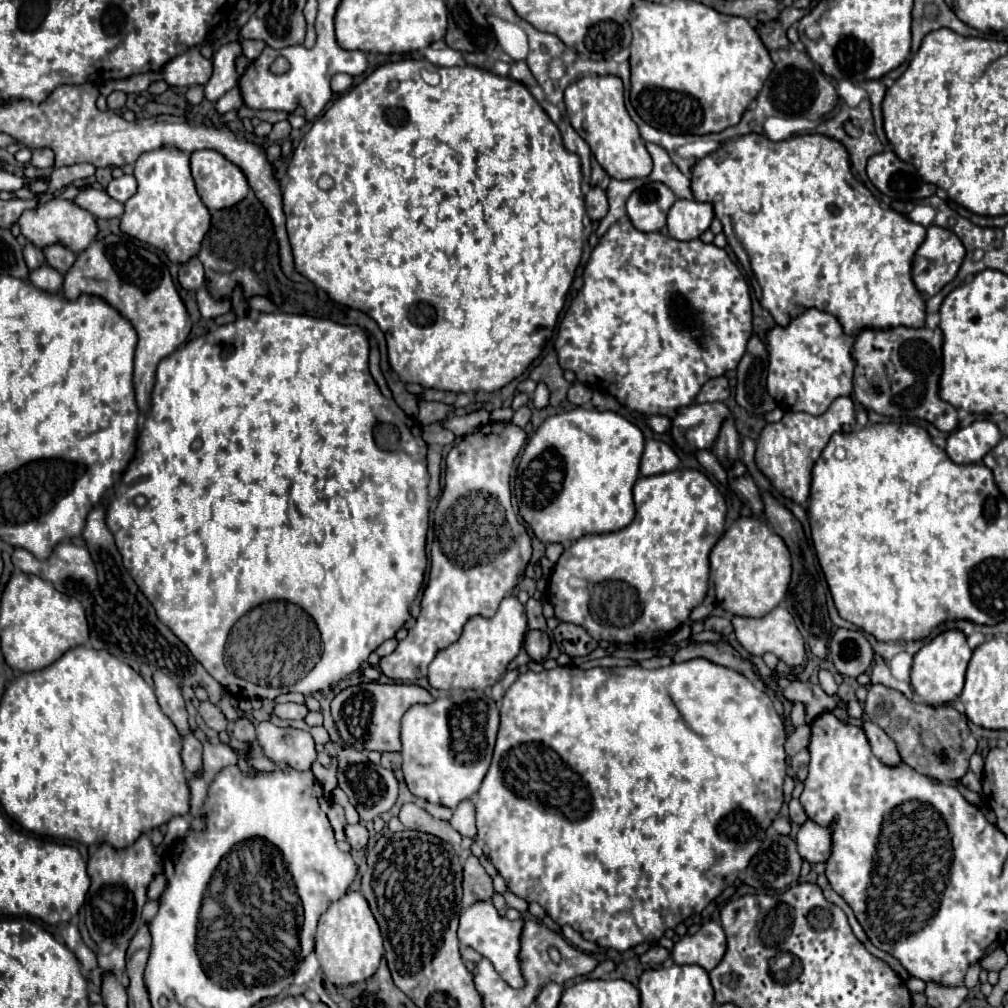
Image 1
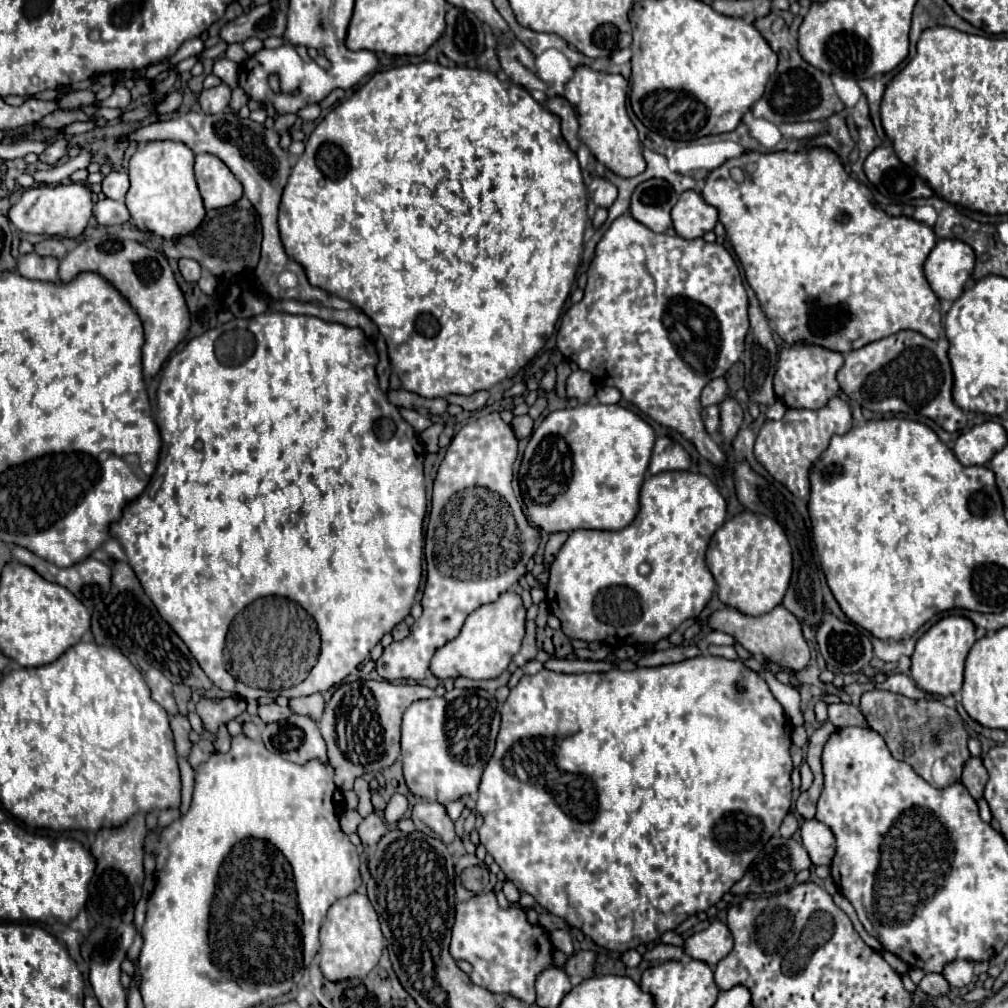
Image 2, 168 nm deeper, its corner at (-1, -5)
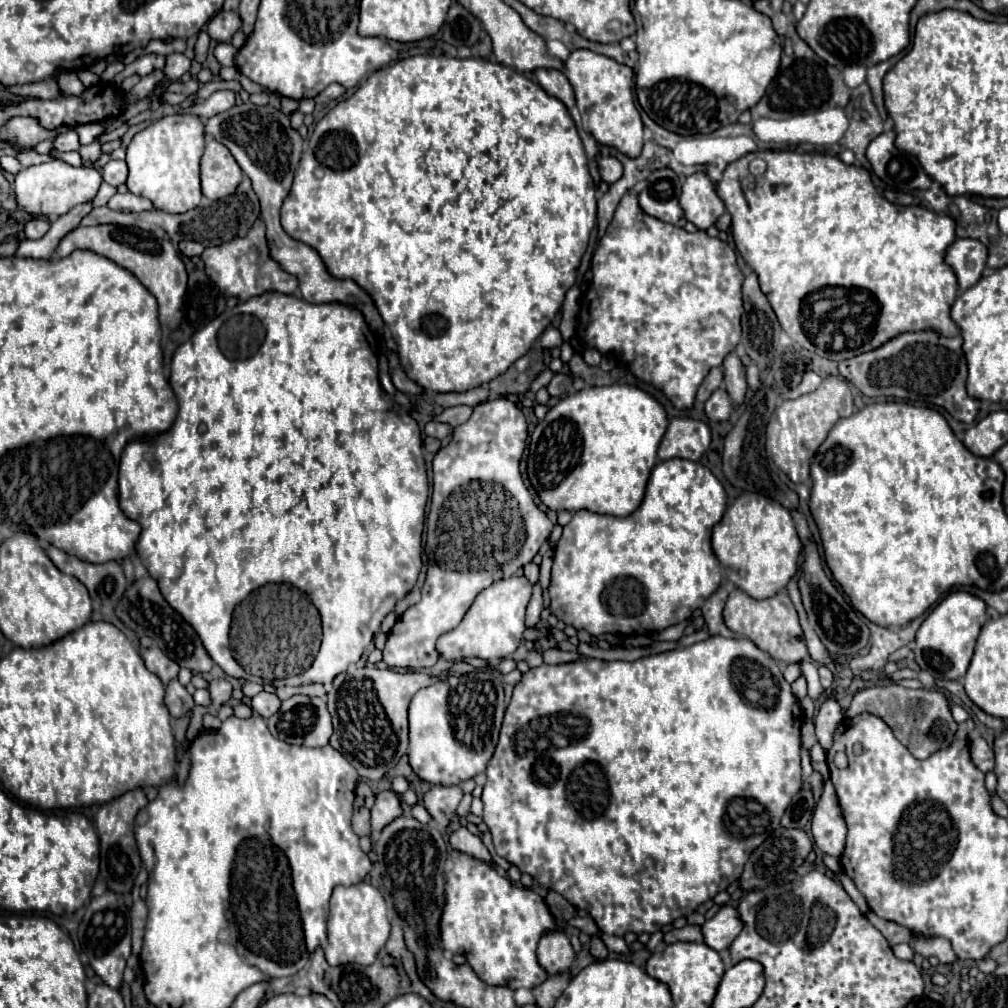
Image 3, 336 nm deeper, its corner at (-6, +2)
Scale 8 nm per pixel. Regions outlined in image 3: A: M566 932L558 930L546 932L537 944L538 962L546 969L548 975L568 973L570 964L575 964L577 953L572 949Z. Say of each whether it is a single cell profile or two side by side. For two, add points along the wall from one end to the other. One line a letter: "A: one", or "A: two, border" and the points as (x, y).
A: one

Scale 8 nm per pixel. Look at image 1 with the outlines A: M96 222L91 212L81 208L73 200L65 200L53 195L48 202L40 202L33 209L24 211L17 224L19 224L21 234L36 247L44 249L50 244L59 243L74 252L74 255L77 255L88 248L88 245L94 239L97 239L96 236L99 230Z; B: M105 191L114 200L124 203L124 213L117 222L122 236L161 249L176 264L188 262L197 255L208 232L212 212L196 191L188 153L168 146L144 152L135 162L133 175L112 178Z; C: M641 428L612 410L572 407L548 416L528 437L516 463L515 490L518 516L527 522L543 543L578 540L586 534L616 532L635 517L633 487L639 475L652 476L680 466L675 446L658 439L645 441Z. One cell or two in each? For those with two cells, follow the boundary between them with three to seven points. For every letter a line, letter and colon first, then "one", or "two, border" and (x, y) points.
A: one
B: two, border (133, 175), (136, 189), (125, 203)
C: two, border (645, 441), (639, 462), (640, 474)

